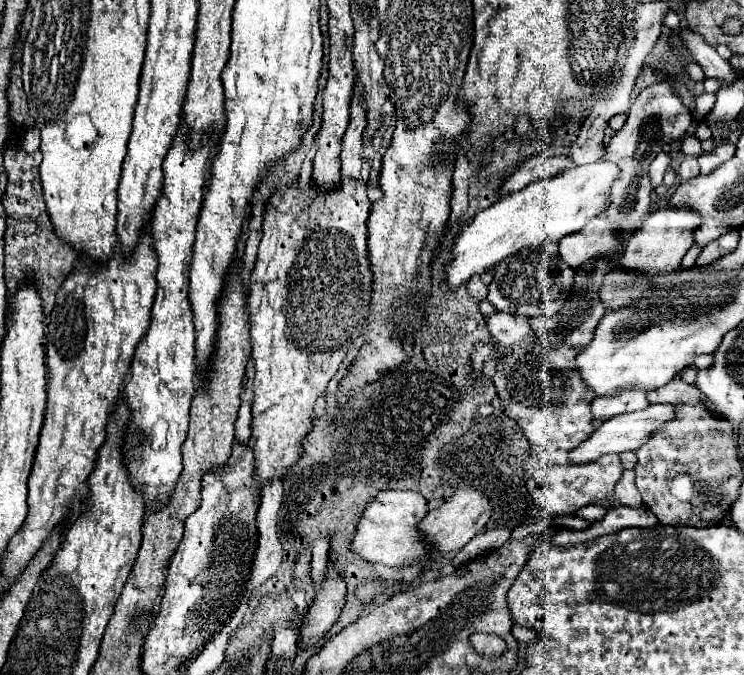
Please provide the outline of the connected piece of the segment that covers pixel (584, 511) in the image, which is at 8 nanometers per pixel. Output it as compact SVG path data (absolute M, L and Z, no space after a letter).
M591 504L591 506L583 506L583 508L579 508L577 512L575 512L575 516L579 516L579 518L583 518L583 520L589 520L589 522L597 522L597 520L601 520L603 516L605 516L605 508L603 506L599 506L599 504Z

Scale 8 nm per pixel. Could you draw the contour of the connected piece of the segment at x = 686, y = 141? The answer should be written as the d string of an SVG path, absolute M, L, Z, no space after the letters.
M685 134L683 140L681 140L681 150L685 154L697 156L697 154L701 154L701 140L695 134Z

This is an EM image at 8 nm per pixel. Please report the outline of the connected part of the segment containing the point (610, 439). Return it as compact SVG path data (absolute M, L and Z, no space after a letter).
M651 404L645 410L637 410L637 412L629 412L629 414L621 414L615 416L611 420L605 420L585 442L581 442L581 446L569 450L569 460L575 464L585 464L585 462L593 462L599 456L605 454L623 454L623 452L633 452L637 450L645 438L657 430L665 420L673 418L673 406L669 404Z

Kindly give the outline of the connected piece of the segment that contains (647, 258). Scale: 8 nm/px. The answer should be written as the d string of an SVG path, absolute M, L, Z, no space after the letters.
M659 208L657 212L647 214L641 228L625 244L625 252L619 258L621 272L641 276L653 284L663 282L671 272L681 266L681 258L693 246L691 232L697 226L701 226L701 218L695 212L681 208Z

